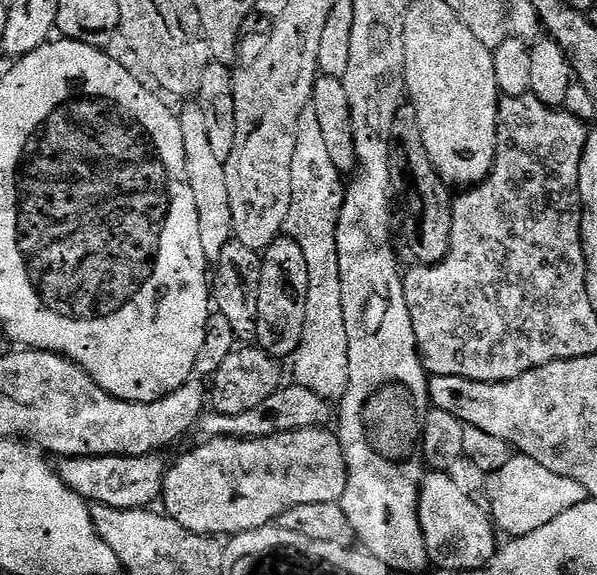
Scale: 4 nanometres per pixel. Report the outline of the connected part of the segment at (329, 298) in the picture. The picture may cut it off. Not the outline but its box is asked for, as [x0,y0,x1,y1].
[284,110,349,402]

